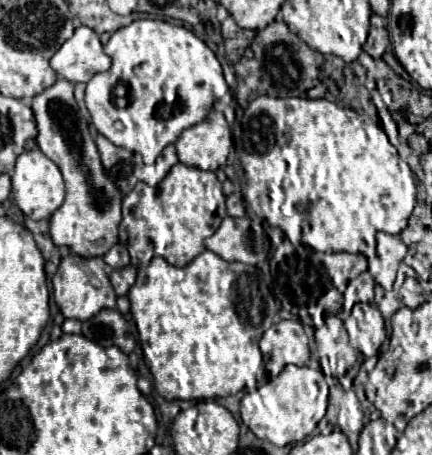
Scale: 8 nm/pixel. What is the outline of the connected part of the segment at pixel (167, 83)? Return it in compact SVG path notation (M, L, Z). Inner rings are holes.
M158 19L132 21L128 27L112 33L110 41L104 45L104 51L112 57L112 67L106 73L96 73L88 81L86 107L100 135L108 137L118 147L140 153L146 165L154 163L162 149L174 143L184 129L204 121L214 102L229 92L216 55L204 45L204 41L180 25L170 25ZM114 121L122 121L124 129L116 131L112 127Z

